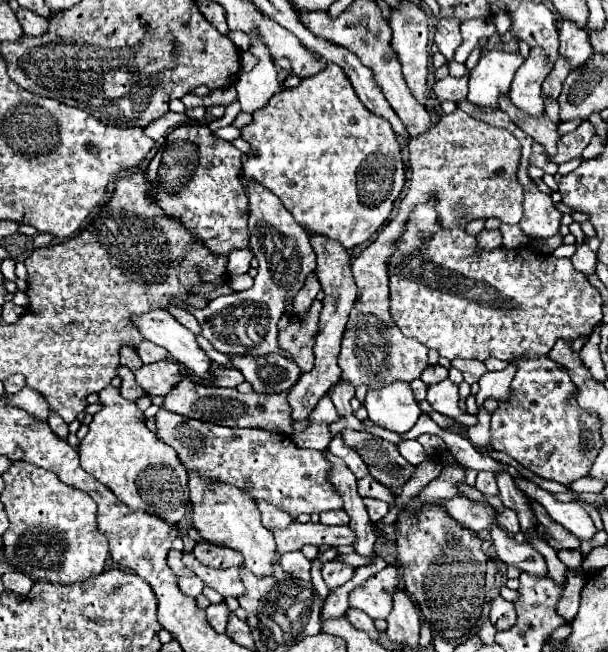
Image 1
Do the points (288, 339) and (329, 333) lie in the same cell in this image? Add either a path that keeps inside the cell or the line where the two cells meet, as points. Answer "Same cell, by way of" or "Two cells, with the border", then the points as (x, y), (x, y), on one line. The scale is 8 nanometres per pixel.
Two cells, with the border (303, 373), (309, 372), (315, 364), (314, 346), (317, 333), (320, 331), (320, 314), (321, 309), (324, 307), (323, 302)

